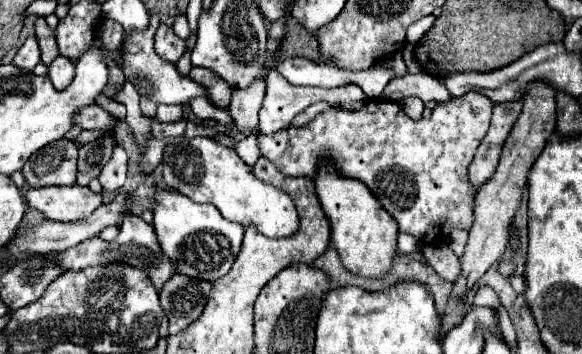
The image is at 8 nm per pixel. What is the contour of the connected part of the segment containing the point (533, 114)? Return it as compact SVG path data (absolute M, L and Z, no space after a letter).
M535 82L529 86L529 94L523 100L523 112L519 120L513 124L505 144L503 152L497 164L497 170L493 176L481 186L481 192L475 196L475 224L469 232L469 242L467 250L461 256L461 278L455 282L453 296L449 300L449 308L441 320L441 334L447 334L449 328L457 326L463 318L463 310L459 308L459 302L465 298L469 288L489 270L493 262L497 262L507 246L507 236L509 236L509 226L513 222L513 216L519 208L521 202L521 192L523 186L527 184L527 174L545 148L549 134L555 132L555 90L543 82Z

